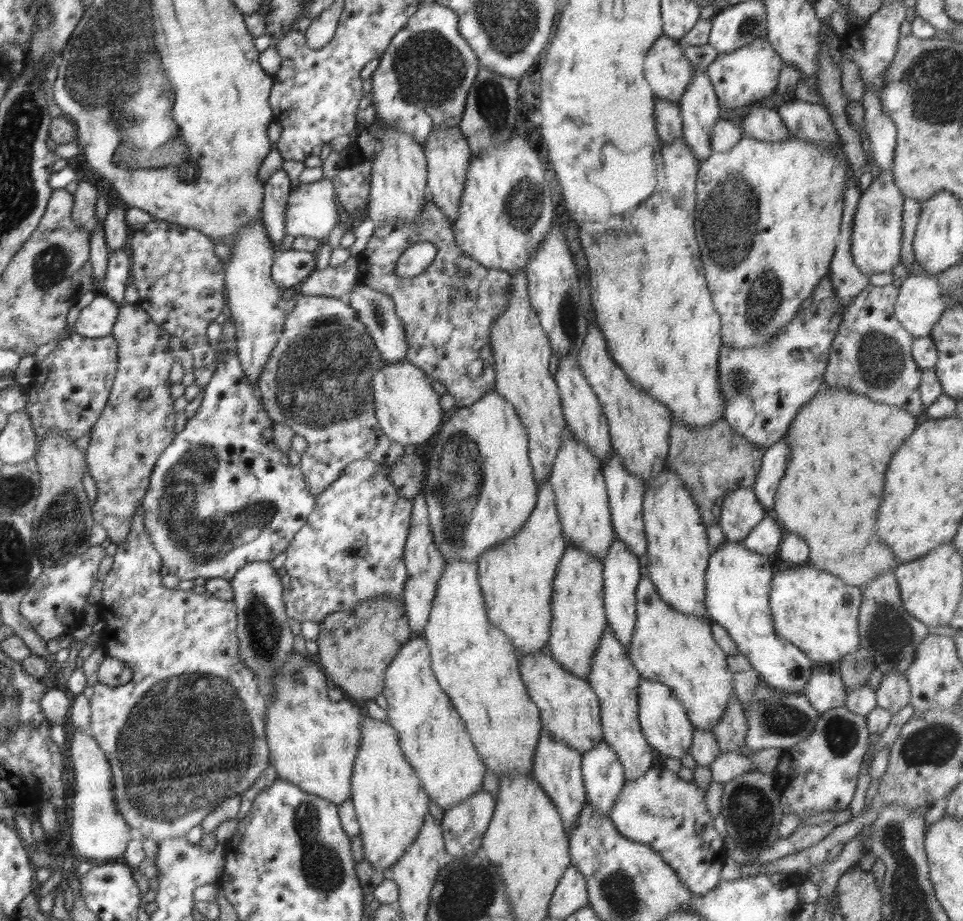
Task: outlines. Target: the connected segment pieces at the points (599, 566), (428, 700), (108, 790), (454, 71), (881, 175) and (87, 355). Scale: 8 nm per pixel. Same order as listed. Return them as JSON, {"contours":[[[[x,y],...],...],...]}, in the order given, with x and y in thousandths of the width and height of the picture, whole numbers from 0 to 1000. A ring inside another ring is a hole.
{"contours":[[[[589,591],[577,616],[573,642],[573,675],[569,702],[575,717],[598,734],[611,738],[615,711],[630,678],[626,654],[626,609]]],[[[430,689],[417,700],[399,733],[396,754],[401,758],[403,783],[413,796],[415,813],[434,839],[444,866],[463,882],[467,874],[482,870],[501,855],[505,836],[478,774],[451,735],[442,692]]],[[[78,793],[73,806],[73,823],[77,832],[77,875],[75,875],[74,919],[83,928],[108,934],[125,929],[135,914],[135,895],[129,893],[127,882],[120,879],[115,827],[110,817],[92,795]]],[[[443,1],[435,4],[432,13],[415,34],[411,35],[402,54],[394,63],[395,68],[386,83],[386,109],[384,115],[389,115],[389,129],[381,141],[395,154],[399,140],[409,136],[411,140],[428,147],[428,152],[436,157],[442,157],[444,147],[451,140],[461,140],[477,136],[484,115],[486,97],[494,87],[496,79],[495,62],[488,49],[477,34],[476,16],[456,2]]],[[[925,185],[909,186],[906,199],[894,210],[887,231],[884,274],[887,287],[897,299],[924,294],[936,284],[938,217]]],[[[75,360],[66,366],[45,392],[38,394],[34,415],[31,415],[27,420],[28,439],[25,444],[32,453],[40,480],[44,481],[53,468],[70,472],[75,481],[91,472],[111,442],[116,418],[119,415],[119,409],[123,408],[123,397],[124,376],[115,363],[111,366],[93,367]]]]}

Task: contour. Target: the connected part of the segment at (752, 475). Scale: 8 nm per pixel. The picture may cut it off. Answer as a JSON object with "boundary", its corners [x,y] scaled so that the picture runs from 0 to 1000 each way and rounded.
{"boundary":[[[751,453],[732,465],[705,460],[700,454],[697,458],[692,507],[705,515],[704,518],[717,533],[734,573],[739,568],[748,567],[752,540],[765,530],[783,528],[794,489],[791,484],[781,483],[773,479],[773,476],[766,474]]]}

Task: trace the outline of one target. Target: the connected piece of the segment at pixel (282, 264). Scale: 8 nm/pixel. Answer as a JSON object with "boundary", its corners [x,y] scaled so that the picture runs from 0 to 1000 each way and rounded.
{"boundary":[[[293,273],[288,275],[282,286],[282,304],[292,312],[307,312],[328,291],[328,274]]]}

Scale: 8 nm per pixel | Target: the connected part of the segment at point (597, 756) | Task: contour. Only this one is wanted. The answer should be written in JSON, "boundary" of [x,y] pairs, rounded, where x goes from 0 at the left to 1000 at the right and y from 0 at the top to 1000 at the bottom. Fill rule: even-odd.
{"boundary":[[[627,801],[603,823],[603,837],[606,848],[607,866],[617,874],[619,883],[633,885],[640,865],[648,853],[648,835]]]}

